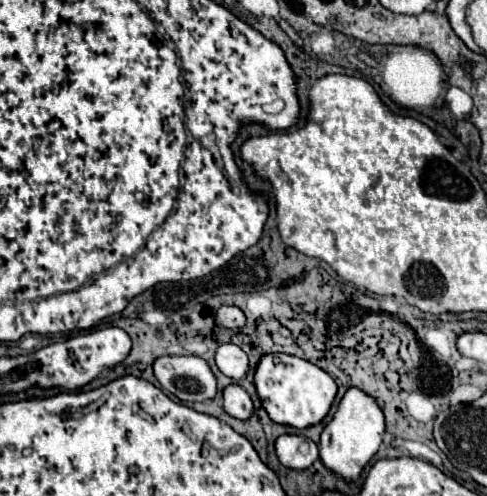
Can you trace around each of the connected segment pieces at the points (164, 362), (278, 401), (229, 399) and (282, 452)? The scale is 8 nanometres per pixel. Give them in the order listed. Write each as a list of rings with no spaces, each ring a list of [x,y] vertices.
[[[163,355],[153,363],[161,387],[181,401],[209,401],[217,393],[217,381],[209,365],[193,355]]]
[[[265,353],[261,355],[255,367],[255,387],[261,399],[263,409],[275,423],[291,425],[295,429],[305,429],[309,425],[319,423],[327,413],[335,399],[337,385],[335,381],[317,365],[287,355],[287,353]]]
[[[227,385],[223,389],[223,409],[237,419],[249,419],[253,403],[241,385]]]
[[[285,433],[281,437],[277,437],[275,441],[275,449],[277,449],[277,457],[279,461],[289,467],[289,469],[307,469],[317,457],[317,445],[301,435],[295,433]]]

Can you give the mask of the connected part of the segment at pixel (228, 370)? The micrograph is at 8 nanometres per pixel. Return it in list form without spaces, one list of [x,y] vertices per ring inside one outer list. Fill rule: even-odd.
[[[221,343],[215,351],[215,363],[219,367],[219,371],[231,379],[241,379],[247,373],[249,361],[247,355],[241,347],[233,345],[233,343]]]

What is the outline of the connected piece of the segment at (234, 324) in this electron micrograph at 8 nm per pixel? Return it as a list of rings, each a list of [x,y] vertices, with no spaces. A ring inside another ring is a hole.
[[[221,307],[217,311],[217,323],[227,329],[239,329],[245,325],[245,315],[237,307]]]

